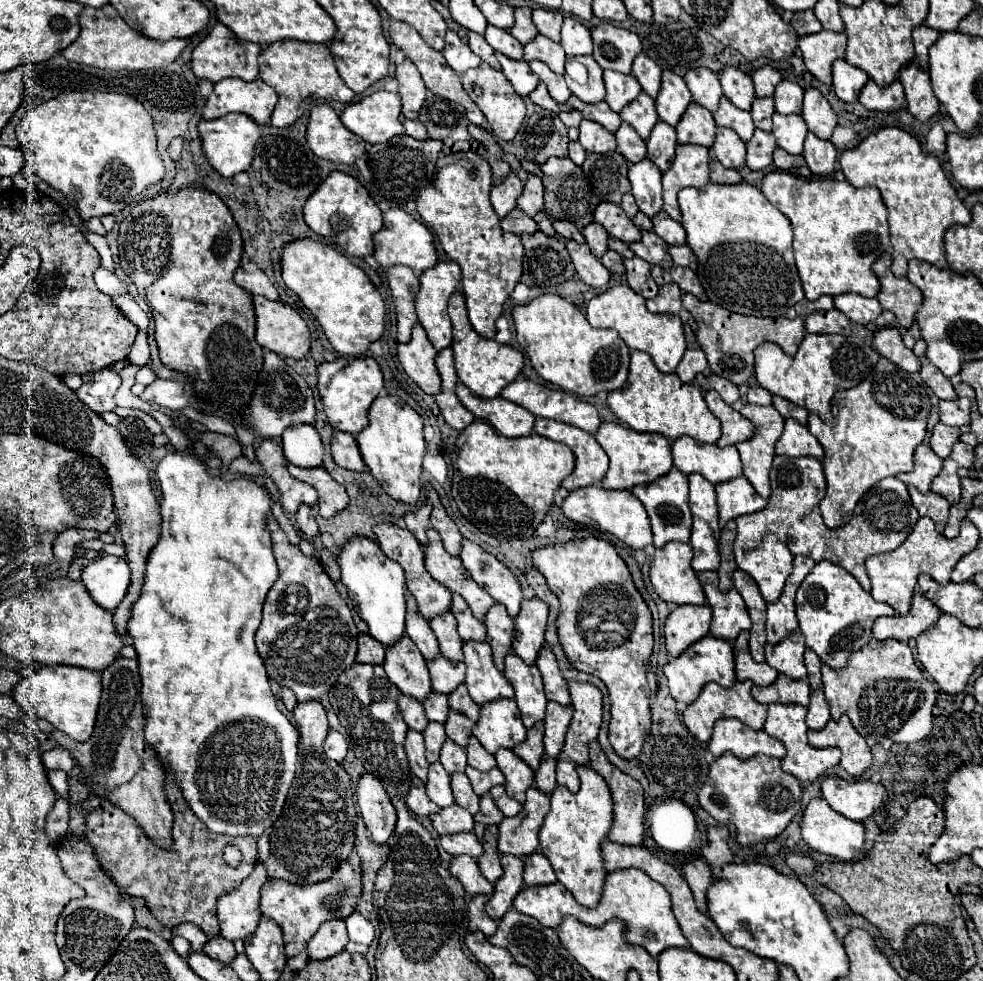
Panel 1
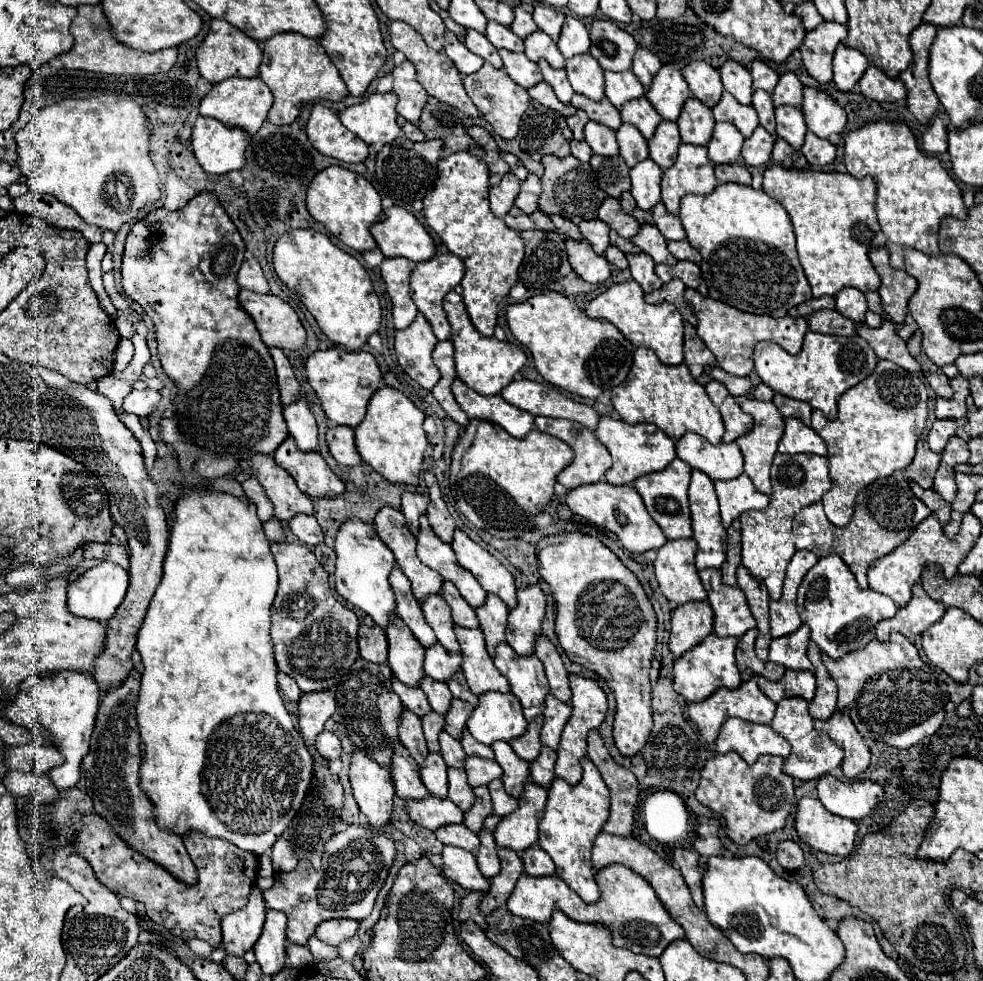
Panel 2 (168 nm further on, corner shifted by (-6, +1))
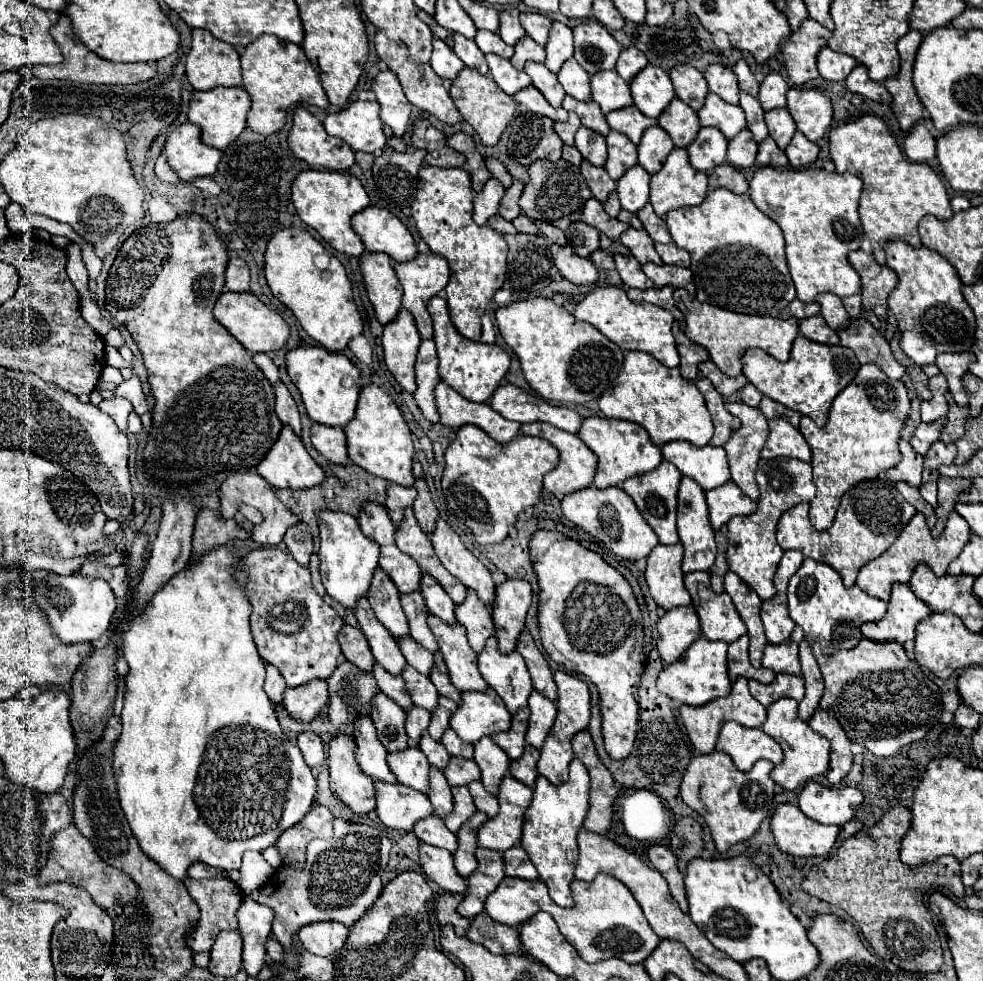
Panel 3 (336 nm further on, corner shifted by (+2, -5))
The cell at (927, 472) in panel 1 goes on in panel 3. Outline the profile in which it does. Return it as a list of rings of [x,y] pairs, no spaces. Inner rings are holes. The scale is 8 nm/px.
[[[899,439],[899,451],[901,451],[901,461],[891,467],[881,471],[881,475],[889,481],[905,481],[913,487],[921,485],[921,471],[923,471],[923,457],[911,449],[911,445],[905,439]]]

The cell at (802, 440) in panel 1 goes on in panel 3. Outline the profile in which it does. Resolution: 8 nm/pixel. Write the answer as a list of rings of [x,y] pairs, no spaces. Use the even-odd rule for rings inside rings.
[[[769,419],[769,439],[761,449],[763,459],[775,457],[795,457],[805,463],[811,463],[811,449],[799,429],[791,427],[785,419]]]

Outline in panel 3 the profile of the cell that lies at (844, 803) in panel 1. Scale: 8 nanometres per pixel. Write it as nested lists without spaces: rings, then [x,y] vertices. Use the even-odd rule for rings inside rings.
[[[809,781],[799,793],[799,809],[813,821],[825,825],[843,825],[853,819],[863,795],[855,787],[829,789],[821,783]]]

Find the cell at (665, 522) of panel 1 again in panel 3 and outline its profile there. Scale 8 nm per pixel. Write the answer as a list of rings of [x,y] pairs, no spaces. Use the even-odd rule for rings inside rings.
[[[663,461],[661,465],[657,465],[655,469],[647,471],[647,473],[639,473],[633,475],[629,479],[623,481],[623,491],[635,501],[637,509],[641,511],[641,515],[645,517],[645,521],[651,525],[651,529],[657,533],[661,543],[677,543],[677,527],[675,527],[675,519],[677,519],[677,487],[681,481],[681,473],[679,469],[669,463]]]

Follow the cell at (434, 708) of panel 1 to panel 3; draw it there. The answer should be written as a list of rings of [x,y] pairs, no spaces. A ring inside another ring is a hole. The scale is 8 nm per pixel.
[[[405,665],[405,669],[401,671],[401,677],[407,683],[407,693],[411,695],[413,705],[419,705],[419,707],[423,707],[427,711],[433,711],[439,693],[437,693],[435,685],[431,683],[431,679],[427,675],[421,675],[411,665]]]

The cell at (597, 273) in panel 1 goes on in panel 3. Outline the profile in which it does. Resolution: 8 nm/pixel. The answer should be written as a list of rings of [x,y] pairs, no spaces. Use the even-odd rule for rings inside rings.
[[[551,245],[551,255],[559,273],[575,285],[591,285],[597,281],[597,267],[591,259],[579,257],[569,245]]]

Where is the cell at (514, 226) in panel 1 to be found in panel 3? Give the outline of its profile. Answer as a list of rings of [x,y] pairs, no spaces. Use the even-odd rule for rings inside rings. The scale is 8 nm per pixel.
[[[501,215],[491,217],[491,219],[489,219],[489,227],[493,227],[493,229],[495,229],[497,233],[501,233],[501,235],[505,235],[505,233],[517,233],[517,229],[513,227],[513,223],[505,221]]]

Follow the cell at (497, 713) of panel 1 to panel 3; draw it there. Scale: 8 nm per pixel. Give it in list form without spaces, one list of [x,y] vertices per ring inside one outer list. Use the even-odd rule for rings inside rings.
[[[489,687],[487,691],[463,691],[461,693],[461,703],[457,707],[457,711],[451,715],[449,725],[453,727],[453,731],[467,743],[475,743],[485,735],[493,735],[499,731],[507,731],[511,727],[511,715],[507,711],[507,707],[503,705],[503,701],[499,701],[499,695]]]

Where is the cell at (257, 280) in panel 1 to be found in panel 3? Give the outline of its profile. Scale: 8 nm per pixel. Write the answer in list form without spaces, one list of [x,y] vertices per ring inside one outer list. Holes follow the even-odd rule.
[[[229,253],[229,263],[225,269],[225,287],[227,291],[237,291],[237,293],[249,291],[249,267],[235,253]]]

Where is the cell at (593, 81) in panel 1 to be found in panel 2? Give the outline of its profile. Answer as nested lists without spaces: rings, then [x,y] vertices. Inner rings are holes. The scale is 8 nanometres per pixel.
[[[589,53],[571,57],[565,65],[565,71],[575,93],[591,97],[593,101],[601,101],[605,97],[603,67],[599,67],[599,63],[595,63],[595,59],[591,59]]]

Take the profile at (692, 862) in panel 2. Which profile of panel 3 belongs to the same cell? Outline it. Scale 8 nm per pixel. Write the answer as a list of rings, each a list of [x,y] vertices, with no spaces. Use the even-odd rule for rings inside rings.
[[[651,845],[649,851],[649,861],[651,865],[667,879],[669,891],[673,899],[679,903],[681,911],[687,913],[687,897],[685,897],[685,883],[683,883],[683,873],[677,869],[677,859],[675,855],[665,847],[665,845]]]

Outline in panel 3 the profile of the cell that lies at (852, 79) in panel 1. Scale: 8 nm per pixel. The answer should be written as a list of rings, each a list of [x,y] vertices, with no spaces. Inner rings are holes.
[[[823,47],[817,55],[819,75],[829,81],[845,81],[845,77],[851,73],[851,69],[855,65],[857,65],[857,61],[851,55],[837,53],[829,47]]]

